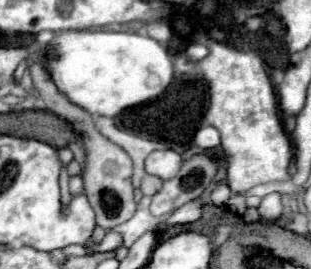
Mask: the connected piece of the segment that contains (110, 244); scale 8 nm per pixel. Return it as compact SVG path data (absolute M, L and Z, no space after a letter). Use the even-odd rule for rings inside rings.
M109 232L109 234L105 236L105 240L103 240L95 250L97 250L97 252L109 252L109 250L115 250L115 248L119 248L119 246L121 246L121 236Z

